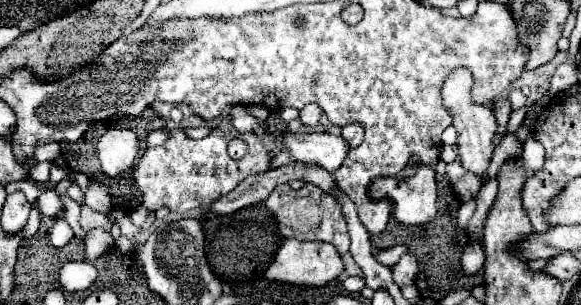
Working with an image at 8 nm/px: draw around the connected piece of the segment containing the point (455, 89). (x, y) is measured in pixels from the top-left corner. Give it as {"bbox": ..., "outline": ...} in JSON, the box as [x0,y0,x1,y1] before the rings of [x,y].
{"bbox":[442,69,498,179],"outline":[[[456,69],[454,73],[448,75],[444,87],[442,87],[442,99],[444,107],[454,115],[454,127],[458,129],[458,149],[460,149],[460,161],[468,171],[478,173],[482,179],[486,177],[488,163],[492,157],[492,135],[498,127],[494,111],[490,107],[472,103],[470,99],[470,89],[473,85],[473,77],[466,69]]]}

